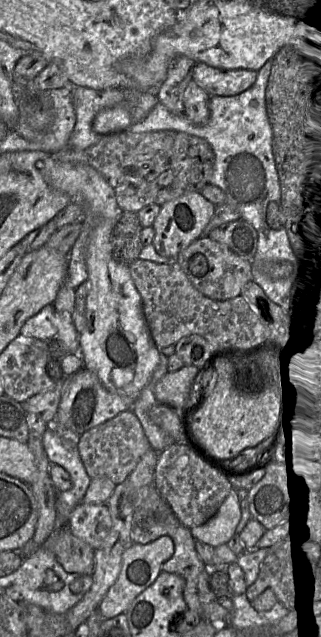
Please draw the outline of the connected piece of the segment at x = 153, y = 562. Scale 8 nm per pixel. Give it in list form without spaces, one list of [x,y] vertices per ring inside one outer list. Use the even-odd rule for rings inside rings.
[[[162,536],[148,544],[132,543],[122,556],[121,569],[114,584],[99,603],[97,611],[104,619],[126,613],[133,600],[151,586],[162,572],[161,566],[172,557],[174,544],[170,537]]]

